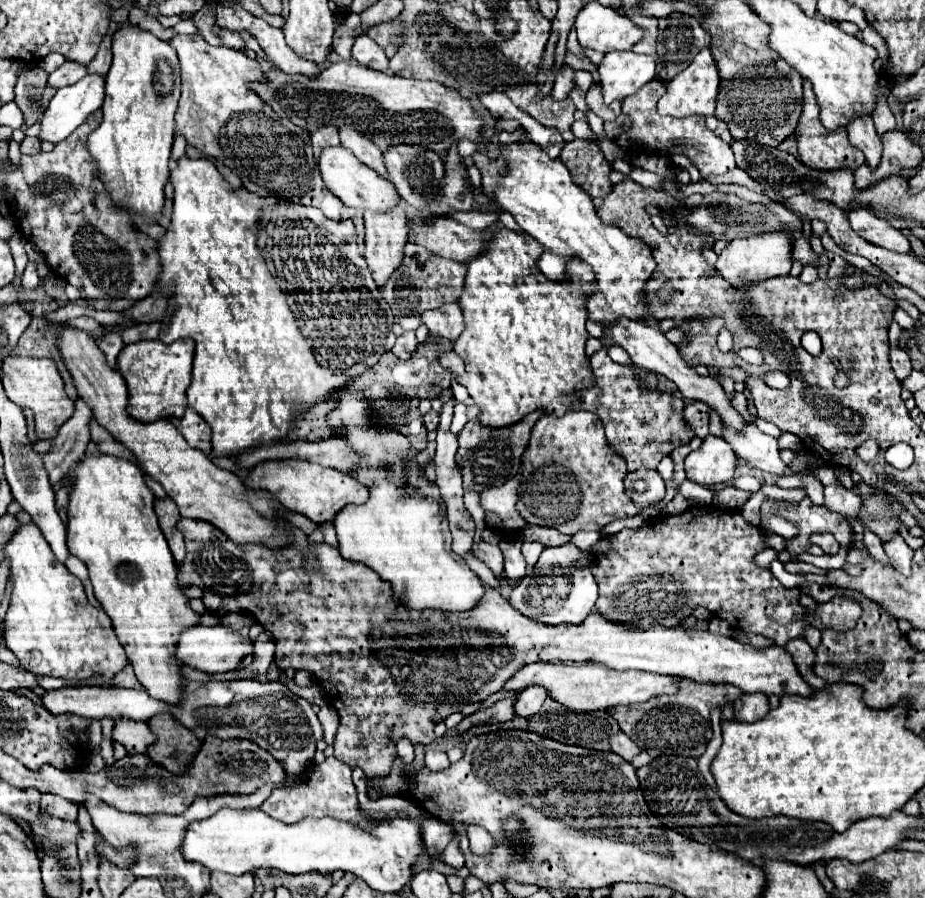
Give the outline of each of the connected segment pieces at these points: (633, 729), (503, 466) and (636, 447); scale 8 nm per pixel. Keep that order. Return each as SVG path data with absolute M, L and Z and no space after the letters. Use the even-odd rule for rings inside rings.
M678 679L678 693L676 695L660 695L640 705L618 705L610 707L608 713L618 721L620 729L640 747L646 749L650 757L660 755L682 755L698 759L704 751L708 741L712 739L712 725L710 725L710 709L714 705L726 705L736 701L742 691L734 685L710 685L710 683L696 683L690 679Z
M534 411L534 413L526 415L520 423L502 427L502 429L482 427L478 421L474 425L466 423L466 427L458 433L460 447L456 453L456 463L458 463L462 479L464 479L464 489L482 493L490 487L504 485L508 479L512 479L516 473L520 473L522 453L526 451L526 445L530 441L530 431L540 415L542 415L542 411Z
M604 347L590 357L590 365L596 377L596 387L578 391L572 409L592 411L600 417L608 443L626 459L628 471L636 471L638 467L656 469L662 457L670 455L680 445L688 445L692 437L696 437L684 421L684 399L662 391L642 389L644 381L638 383L642 369L614 363Z

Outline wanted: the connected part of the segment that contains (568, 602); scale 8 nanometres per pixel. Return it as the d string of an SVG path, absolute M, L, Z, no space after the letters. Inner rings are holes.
M570 543L544 549L538 563L530 569L528 577L524 577L512 589L508 597L510 605L540 625L580 625L594 609L594 603L598 599L598 585L588 567L572 567L578 559L582 559L582 551Z

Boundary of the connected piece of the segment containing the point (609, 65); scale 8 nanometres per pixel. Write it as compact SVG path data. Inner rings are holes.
M634 51L606 53L598 65L598 81L606 105L614 99L622 101L654 79L654 59Z

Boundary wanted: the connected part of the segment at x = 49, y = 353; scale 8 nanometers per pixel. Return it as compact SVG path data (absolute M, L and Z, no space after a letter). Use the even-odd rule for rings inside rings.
M32 317L32 323L28 325L28 329L22 333L18 345L12 349L14 357L31 357L31 358L50 358L56 361L64 383L66 383L66 393L72 401L76 401L78 393L72 381L72 375L64 369L64 361L62 355L58 351L58 327L50 321L46 321L44 317Z

